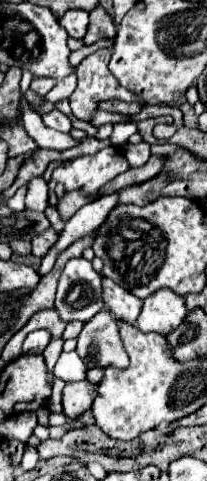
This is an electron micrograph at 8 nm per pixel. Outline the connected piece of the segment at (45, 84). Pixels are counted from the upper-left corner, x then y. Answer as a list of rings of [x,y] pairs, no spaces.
[[[36,76],[32,80],[32,84],[30,84],[30,90],[36,92],[38,96],[44,96],[44,94],[48,94],[50,88],[54,88],[54,84],[56,84],[54,78],[40,78],[40,76]]]

